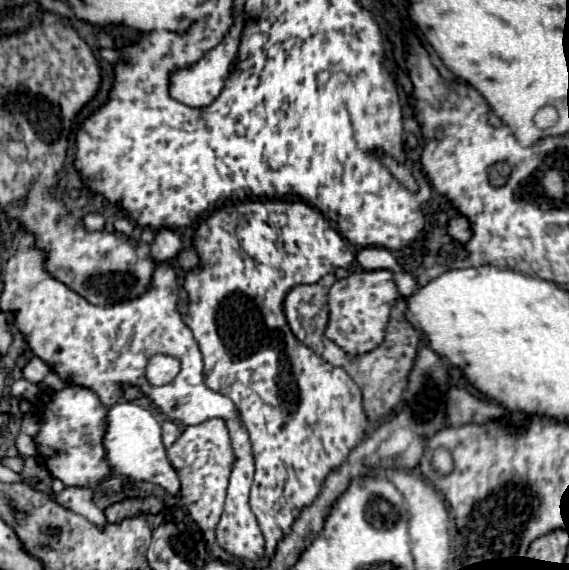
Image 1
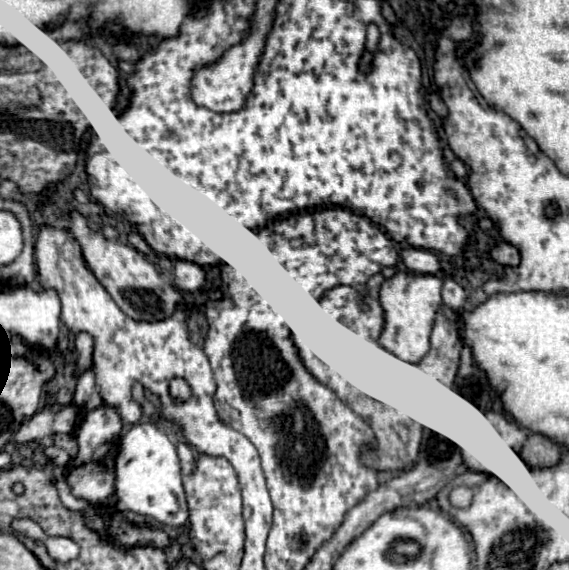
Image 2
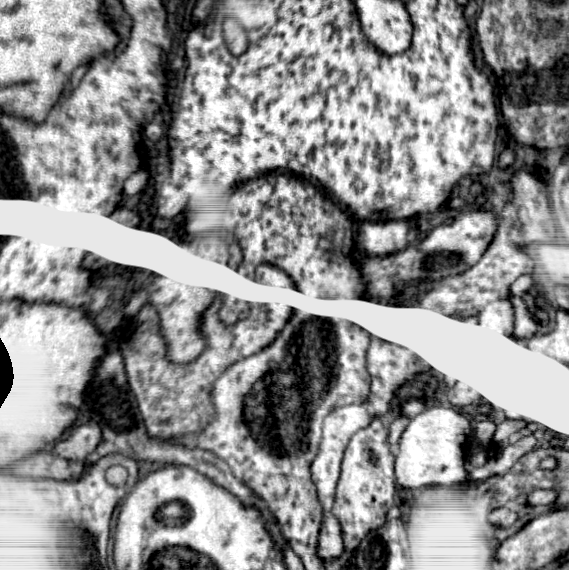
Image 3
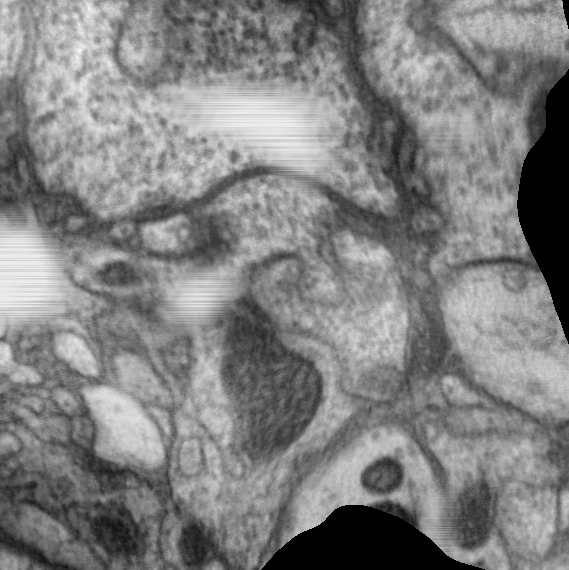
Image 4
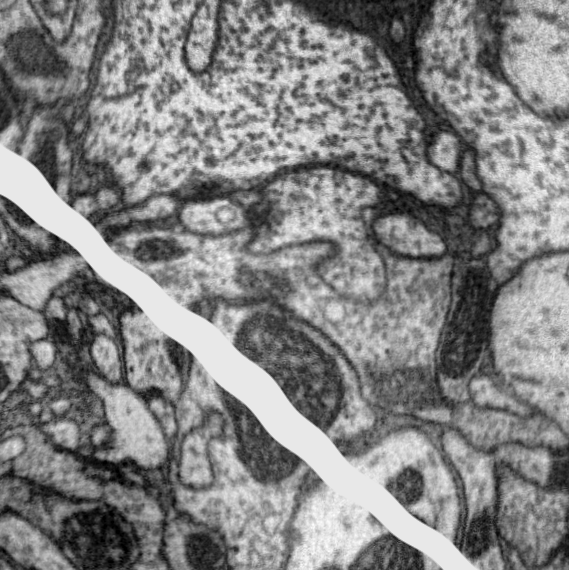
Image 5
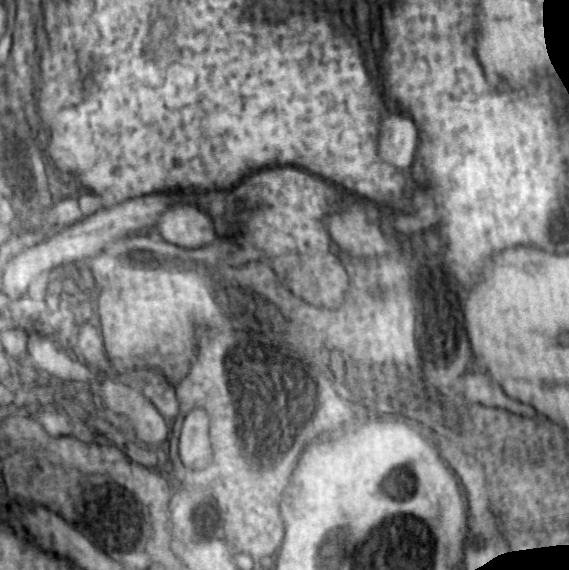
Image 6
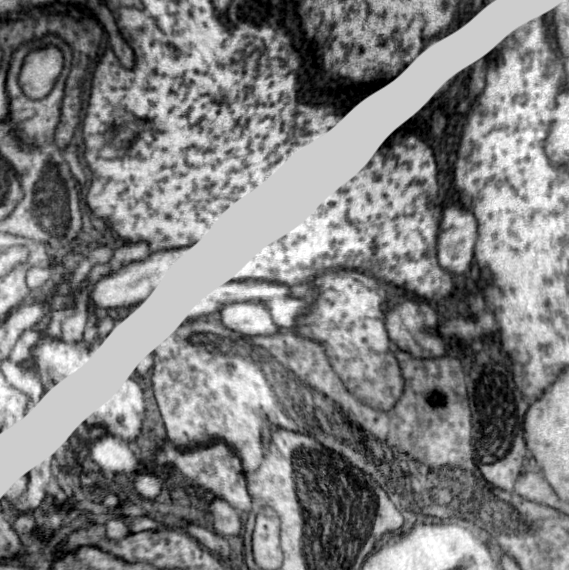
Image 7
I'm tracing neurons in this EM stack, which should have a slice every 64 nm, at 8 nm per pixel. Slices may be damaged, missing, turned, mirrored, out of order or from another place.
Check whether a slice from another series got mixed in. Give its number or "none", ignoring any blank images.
none

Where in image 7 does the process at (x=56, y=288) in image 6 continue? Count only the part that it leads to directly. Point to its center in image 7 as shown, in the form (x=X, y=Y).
(x=92, y=327)

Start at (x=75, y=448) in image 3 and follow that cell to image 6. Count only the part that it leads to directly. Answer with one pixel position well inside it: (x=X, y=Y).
(x=475, y=389)

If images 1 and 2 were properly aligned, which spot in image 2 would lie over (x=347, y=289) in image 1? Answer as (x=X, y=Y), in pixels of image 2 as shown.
(x=397, y=293)

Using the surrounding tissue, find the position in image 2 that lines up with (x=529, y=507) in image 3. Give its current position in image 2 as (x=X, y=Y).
(x=36, y=533)

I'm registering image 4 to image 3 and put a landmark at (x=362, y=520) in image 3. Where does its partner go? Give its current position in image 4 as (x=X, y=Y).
(x=202, y=517)

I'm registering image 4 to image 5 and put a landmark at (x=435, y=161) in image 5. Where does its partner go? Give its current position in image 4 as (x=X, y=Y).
(x=373, y=160)

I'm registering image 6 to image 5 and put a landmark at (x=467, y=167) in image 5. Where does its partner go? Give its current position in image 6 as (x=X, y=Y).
(x=421, y=160)

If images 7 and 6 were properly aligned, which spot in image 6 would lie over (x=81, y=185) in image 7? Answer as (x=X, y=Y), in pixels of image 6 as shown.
(x=41, y=136)

